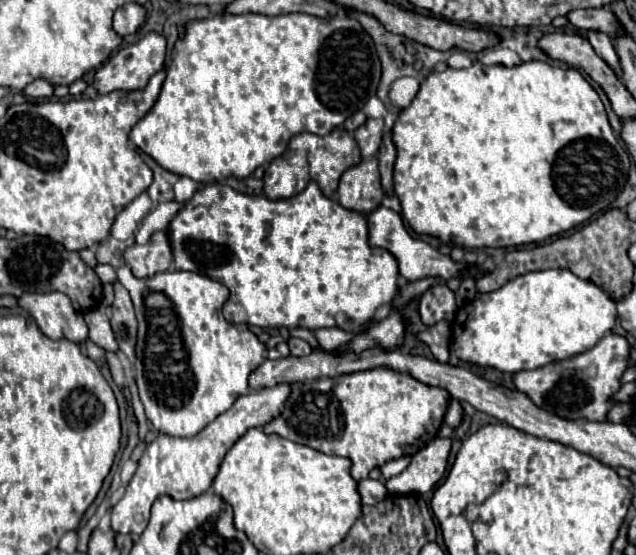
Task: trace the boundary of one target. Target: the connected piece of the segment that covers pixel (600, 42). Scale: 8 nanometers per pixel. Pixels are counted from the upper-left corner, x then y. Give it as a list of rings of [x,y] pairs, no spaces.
[[[588,31],[586,33],[588,41],[592,43],[592,47],[596,49],[596,53],[600,53],[600,57],[604,57],[604,61],[608,61],[608,65],[612,65],[612,69],[618,73],[620,77],[620,65],[618,65],[618,55],[614,51],[614,45],[610,41],[610,35],[602,33],[602,31]]]

